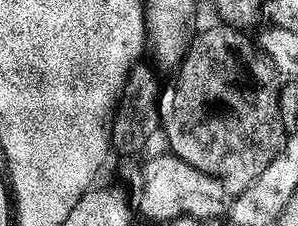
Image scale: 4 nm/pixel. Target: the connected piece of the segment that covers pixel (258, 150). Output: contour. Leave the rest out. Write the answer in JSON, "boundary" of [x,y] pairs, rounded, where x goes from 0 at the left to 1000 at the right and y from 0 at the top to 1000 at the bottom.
{"boundary":[[[732,102],[721,128],[691,128],[641,177],[634,217],[581,310],[584,345],[540,381],[530,420],[537,588],[570,637],[567,673],[617,704],[644,739],[721,783],[762,863],[795,863],[846,814],[913,721],[940,655],[940,540],[933,527],[933,403],[940,341],[909,270],[859,212],[795,124]]]}

